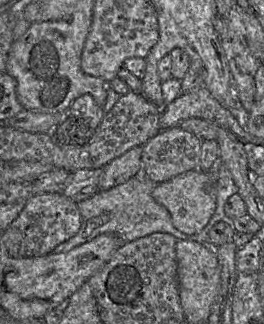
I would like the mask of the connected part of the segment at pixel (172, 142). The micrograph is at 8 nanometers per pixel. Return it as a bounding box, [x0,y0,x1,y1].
[142,125,201,183]

